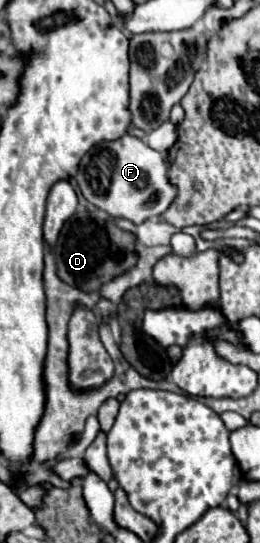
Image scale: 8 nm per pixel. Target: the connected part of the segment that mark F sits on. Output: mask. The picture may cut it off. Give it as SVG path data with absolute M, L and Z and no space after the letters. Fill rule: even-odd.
M123 136L113 142L101 142L81 160L77 184L83 196L113 218L129 218L135 224L157 218L175 198L175 188L167 178L169 160L165 154L149 148L135 136Z

